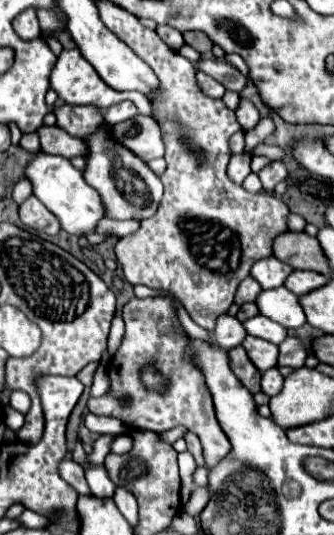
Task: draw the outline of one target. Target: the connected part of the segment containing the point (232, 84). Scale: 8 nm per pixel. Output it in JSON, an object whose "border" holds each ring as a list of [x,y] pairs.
{"border":[[[201,57],[201,59],[197,61],[197,67],[199,67],[203,73],[211,75],[213,79],[217,79],[225,89],[231,89],[231,91],[237,91],[237,93],[239,93],[239,91],[245,87],[245,83],[247,83],[247,77],[241,75],[233,65],[229,65],[229,63],[223,61],[223,59],[215,59],[215,57],[207,59],[207,57]]]}

